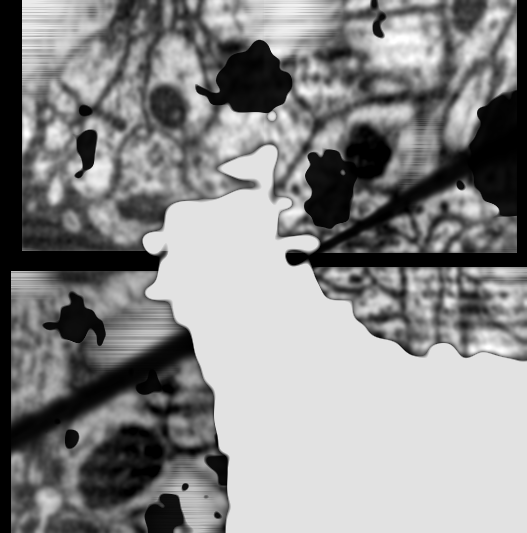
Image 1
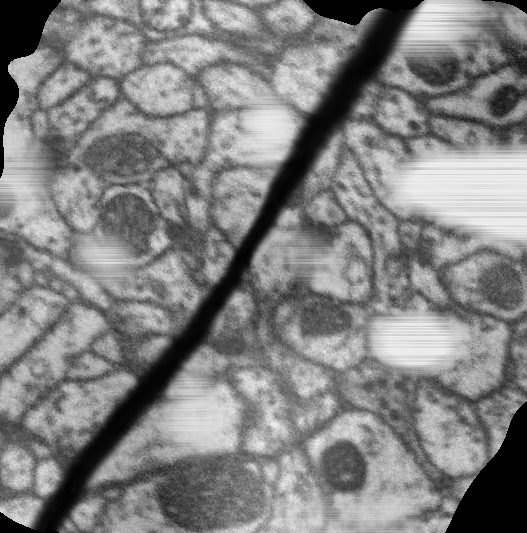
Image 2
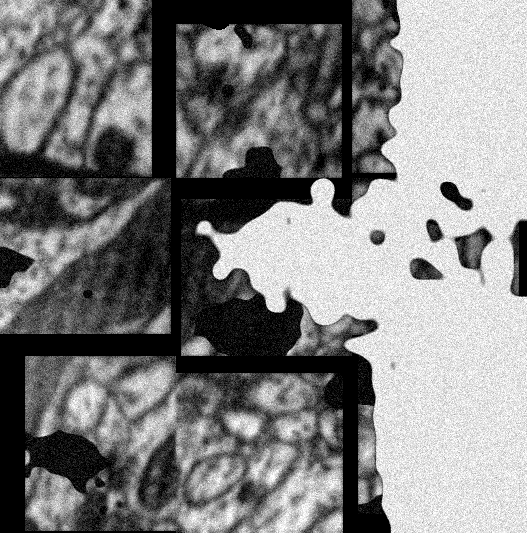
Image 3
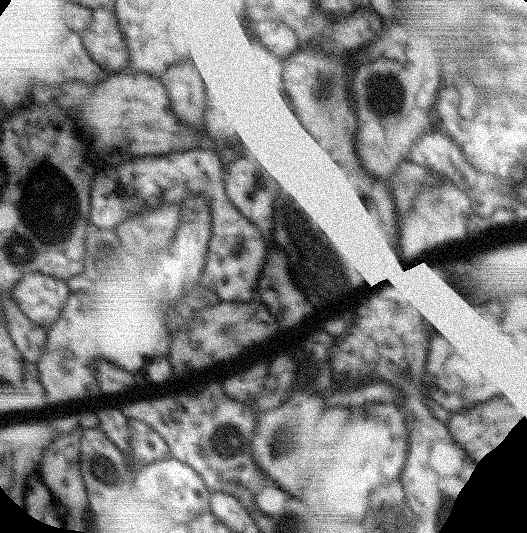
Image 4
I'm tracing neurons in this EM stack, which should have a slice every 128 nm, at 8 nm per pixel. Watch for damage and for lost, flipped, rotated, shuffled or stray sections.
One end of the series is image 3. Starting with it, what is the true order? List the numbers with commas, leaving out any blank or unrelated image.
3, 1, 4, 2

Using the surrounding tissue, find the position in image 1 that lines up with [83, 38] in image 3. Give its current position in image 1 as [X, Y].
[146, 15]

